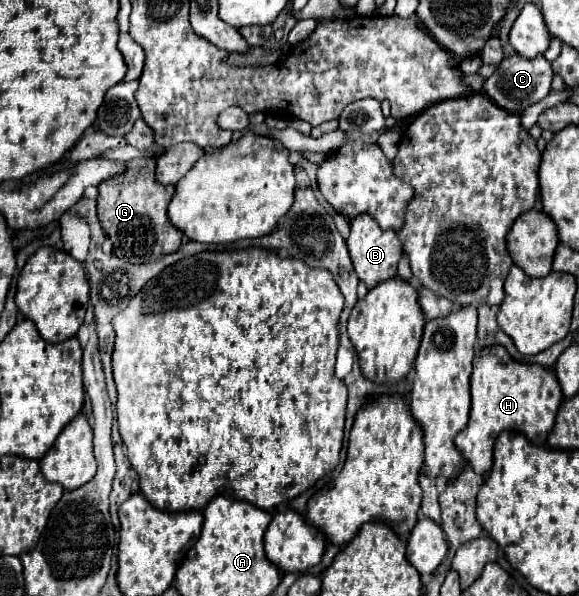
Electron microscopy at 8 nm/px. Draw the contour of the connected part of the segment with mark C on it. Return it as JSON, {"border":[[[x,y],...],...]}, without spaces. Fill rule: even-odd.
{"border":[[[511,55],[501,59],[497,65],[497,71],[483,83],[483,93],[493,99],[493,103],[509,113],[521,113],[529,105],[541,101],[551,91],[551,79],[553,79],[551,63],[545,61],[543,55],[537,55],[535,59],[527,59],[521,55]]]}

